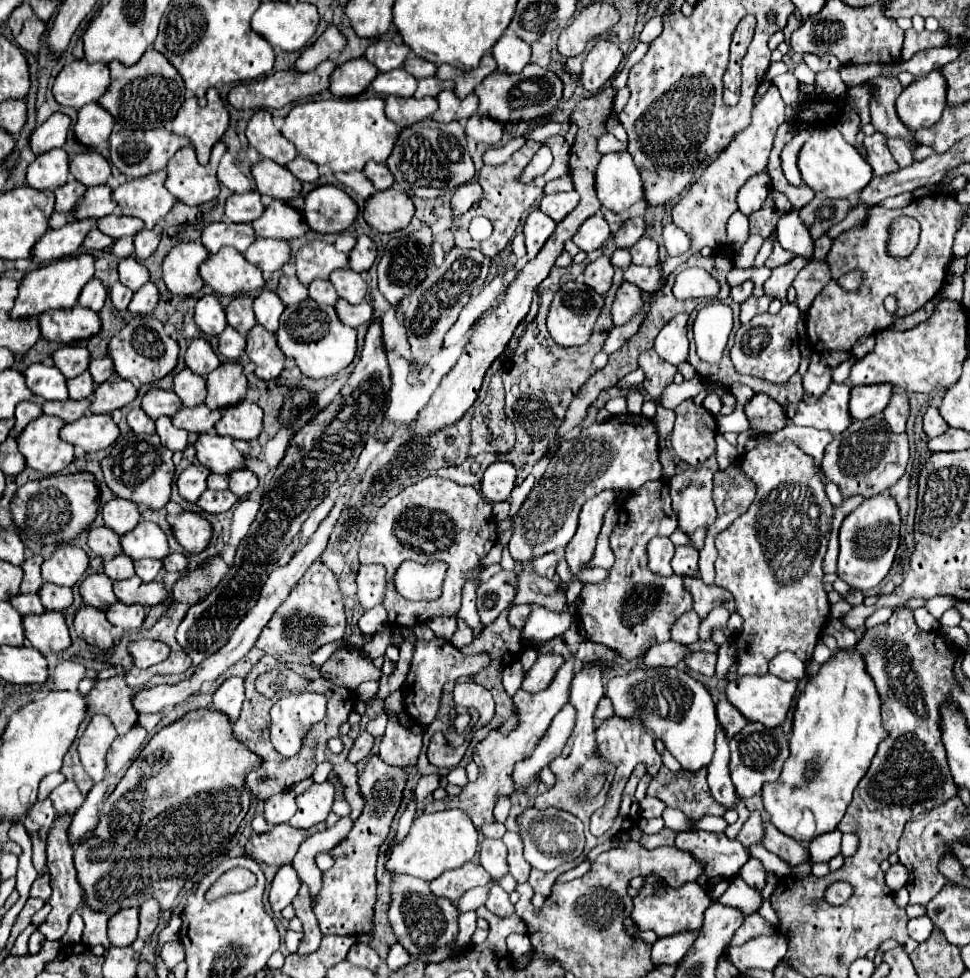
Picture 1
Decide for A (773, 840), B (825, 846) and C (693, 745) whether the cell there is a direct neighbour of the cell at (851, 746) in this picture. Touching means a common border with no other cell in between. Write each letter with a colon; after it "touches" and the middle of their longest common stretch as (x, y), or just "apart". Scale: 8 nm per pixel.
A: touches (783, 832)
B: touches (821, 835)
C: apart

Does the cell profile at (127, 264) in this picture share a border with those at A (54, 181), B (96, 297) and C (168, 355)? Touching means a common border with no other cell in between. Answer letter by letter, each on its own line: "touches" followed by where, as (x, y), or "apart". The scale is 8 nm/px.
A: apart
B: apart
C: apart

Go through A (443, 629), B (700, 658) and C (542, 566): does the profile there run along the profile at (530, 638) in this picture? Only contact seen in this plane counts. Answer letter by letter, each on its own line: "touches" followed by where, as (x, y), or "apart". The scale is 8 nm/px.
A: apart
B: apart
C: apart

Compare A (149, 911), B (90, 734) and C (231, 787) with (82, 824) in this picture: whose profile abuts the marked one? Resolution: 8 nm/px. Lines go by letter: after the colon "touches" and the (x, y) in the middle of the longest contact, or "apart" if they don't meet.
A: apart
B: touches (102, 779)
C: touches (97, 813)

